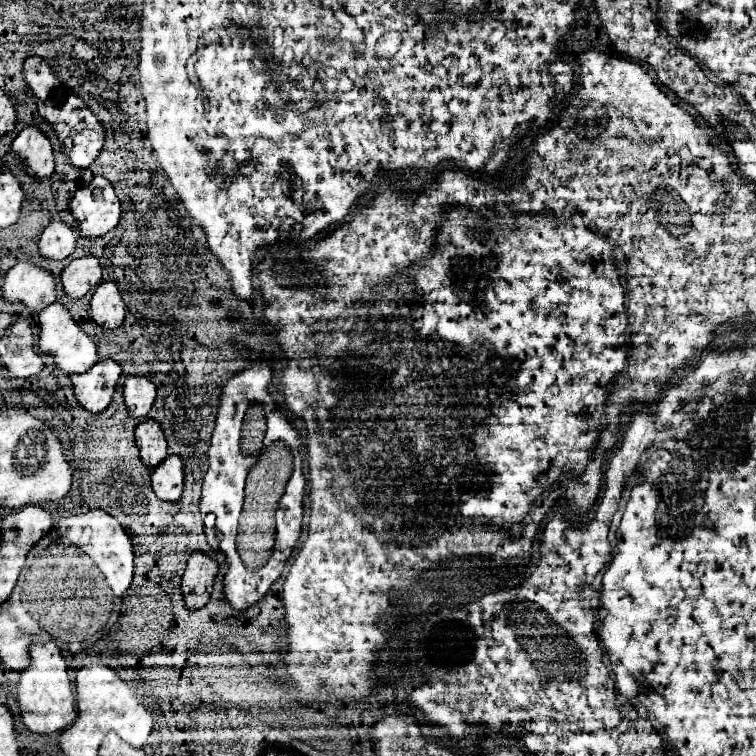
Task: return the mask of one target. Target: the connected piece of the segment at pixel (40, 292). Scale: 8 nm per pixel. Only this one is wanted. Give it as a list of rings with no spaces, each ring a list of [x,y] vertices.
[[[20,262],[6,272],[2,300],[10,304],[24,304],[32,310],[32,314],[38,314],[56,300],[54,286],[54,276],[48,270],[40,270],[30,262]]]

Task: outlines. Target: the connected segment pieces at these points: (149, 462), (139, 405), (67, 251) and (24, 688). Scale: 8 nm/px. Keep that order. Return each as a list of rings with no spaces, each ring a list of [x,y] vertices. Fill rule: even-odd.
[[[146,418],[136,426],[134,440],[140,450],[140,460],[148,468],[156,468],[168,456],[164,432],[162,432],[160,424],[152,418]]]
[[[128,376],[122,388],[128,414],[132,418],[146,418],[156,400],[156,386],[152,380],[148,376]]]
[[[62,220],[50,222],[50,226],[42,232],[38,242],[40,256],[48,260],[64,260],[74,252],[74,248],[76,248],[76,232]]]
[[[52,640],[46,644],[32,644],[28,648],[28,652],[30,652],[30,664],[26,670],[22,670],[20,682],[18,682],[20,718],[30,732],[36,732],[36,734],[62,732],[70,724],[74,724],[74,720],[78,716],[76,706],[74,706],[72,684],[68,680],[66,662],[64,662],[58,646]]]

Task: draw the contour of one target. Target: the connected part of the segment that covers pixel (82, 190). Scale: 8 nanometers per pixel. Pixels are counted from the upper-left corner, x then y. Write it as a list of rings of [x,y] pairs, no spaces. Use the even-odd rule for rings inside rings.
[[[94,176],[90,184],[80,186],[72,196],[68,210],[72,212],[82,238],[104,236],[116,228],[122,212],[120,200],[104,176]]]

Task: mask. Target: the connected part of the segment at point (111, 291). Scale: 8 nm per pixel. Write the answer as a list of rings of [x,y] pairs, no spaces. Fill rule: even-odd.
[[[114,282],[98,284],[98,288],[90,300],[88,320],[104,330],[114,330],[114,328],[122,326],[124,302],[122,302],[122,294]]]

